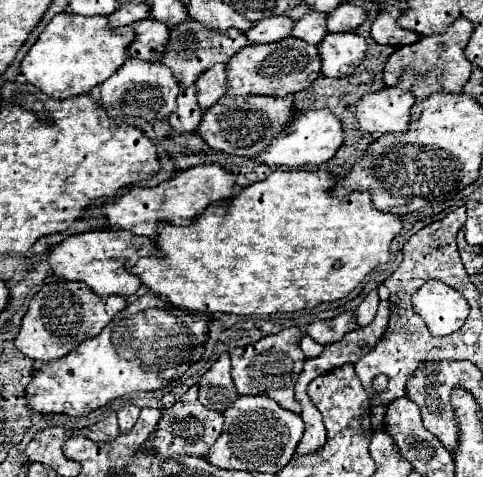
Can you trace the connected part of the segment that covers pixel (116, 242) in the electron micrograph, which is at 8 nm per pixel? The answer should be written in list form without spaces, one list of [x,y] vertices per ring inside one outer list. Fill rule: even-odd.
[[[85,231],[69,235],[65,241],[53,245],[49,249],[49,265],[51,271],[67,281],[83,281],[87,283],[97,295],[133,295],[141,281],[139,277],[125,271],[123,261],[137,261],[145,255],[157,255],[155,245],[147,237],[139,237],[129,231]]]

